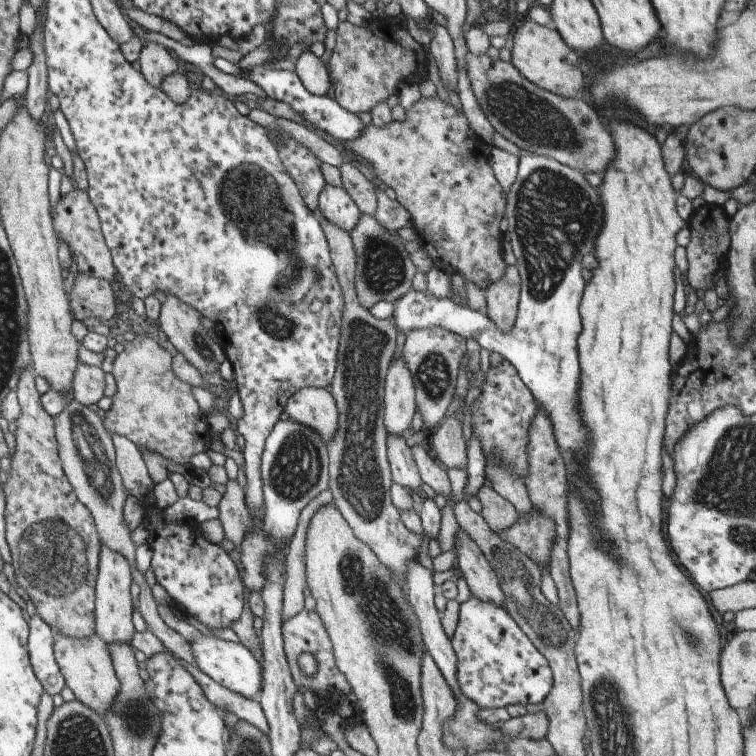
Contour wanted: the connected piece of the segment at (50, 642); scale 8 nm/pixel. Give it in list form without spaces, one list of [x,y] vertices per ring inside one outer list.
[[[38,613],[29,622],[28,654],[30,666],[38,682],[50,696],[60,694],[65,684],[64,676],[54,656],[56,631],[48,626]]]

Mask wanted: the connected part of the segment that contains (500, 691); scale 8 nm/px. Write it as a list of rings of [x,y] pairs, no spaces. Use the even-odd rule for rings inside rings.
[[[470,596],[460,605],[451,643],[458,659],[458,686],[479,709],[506,708],[513,704],[540,705],[552,690],[553,674],[548,660],[503,606]]]

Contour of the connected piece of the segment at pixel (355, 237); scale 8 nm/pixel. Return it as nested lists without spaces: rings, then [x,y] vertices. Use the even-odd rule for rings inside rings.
[[[361,214],[350,236],[356,250],[356,292],[362,308],[370,310],[376,302],[386,300],[394,304],[401,296],[412,289],[412,278],[417,272],[416,266],[404,250],[404,244],[382,226],[375,216]]]

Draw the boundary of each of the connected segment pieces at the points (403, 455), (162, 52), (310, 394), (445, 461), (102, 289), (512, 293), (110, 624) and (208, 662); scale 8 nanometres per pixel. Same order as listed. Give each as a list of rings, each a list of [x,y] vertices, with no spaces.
[[[386,434],[386,448],[393,482],[423,495],[421,490],[423,480],[414,462],[411,448],[406,444],[405,436]]]
[[[145,41],[139,55],[141,72],[146,78],[146,82],[160,87],[162,80],[178,70],[178,62],[175,55],[164,45]]]
[[[302,388],[286,404],[289,418],[312,428],[330,444],[338,430],[339,412],[334,397],[323,388]]]
[[[453,415],[447,420],[443,420],[433,435],[429,448],[434,454],[435,460],[445,469],[466,470],[466,440],[464,440],[462,422],[458,420],[458,416]]]
[[[77,274],[69,302],[76,319],[82,321],[96,317],[111,320],[116,317],[116,298],[110,283],[103,278]]]
[[[515,265],[506,266],[504,276],[490,284],[486,293],[486,302],[492,325],[503,334],[509,333],[517,317],[517,308],[521,294],[521,278]]]
[[[101,544],[99,551],[98,576],[95,586],[95,628],[96,635],[108,645],[114,642],[130,642],[134,636],[134,600],[130,595],[132,586],[132,568],[128,560],[120,554]]]
[[[200,634],[200,638],[190,640],[190,648],[192,648],[192,656],[196,660],[196,667],[202,670],[217,682],[235,692],[244,696],[244,698],[258,700],[262,692],[262,673],[263,666],[256,660],[256,656],[246,648],[242,643],[226,641],[218,637],[206,636]]]

